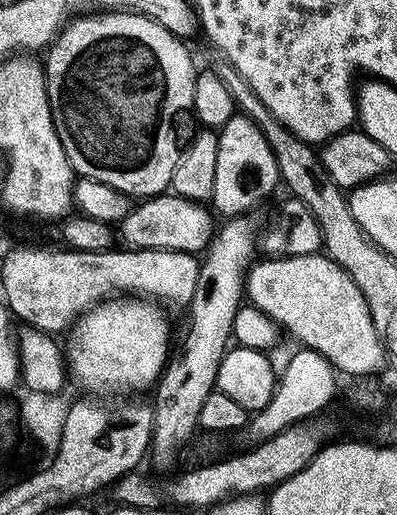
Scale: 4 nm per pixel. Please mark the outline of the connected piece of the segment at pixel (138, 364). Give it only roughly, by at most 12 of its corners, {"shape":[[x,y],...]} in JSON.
{"shape":[[147,298],[79,316],[70,375],[123,398],[160,379],[167,320]]}

